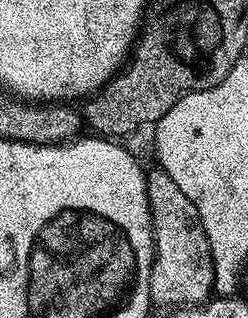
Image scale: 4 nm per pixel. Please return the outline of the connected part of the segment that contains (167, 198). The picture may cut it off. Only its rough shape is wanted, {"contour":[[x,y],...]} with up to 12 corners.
{"contour":[[160,166],[146,172],[154,258],[178,296],[214,292],[200,214]]}

